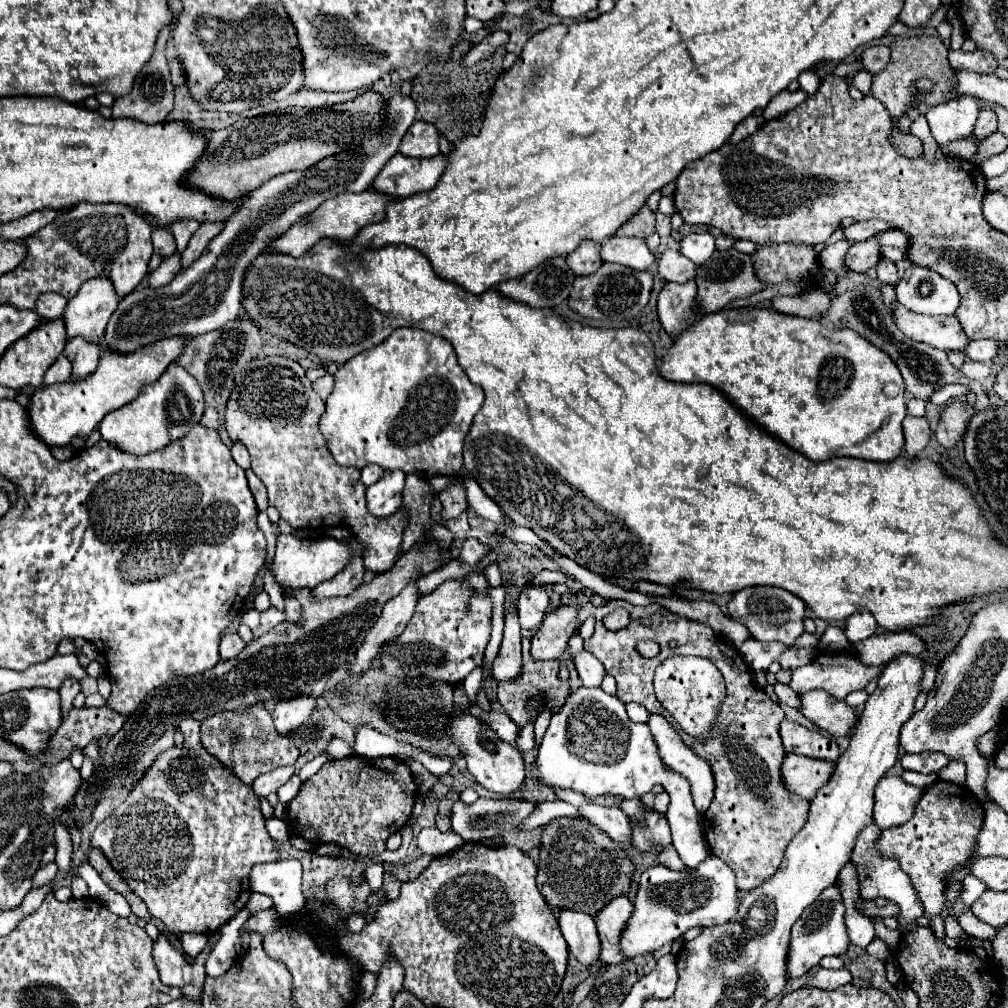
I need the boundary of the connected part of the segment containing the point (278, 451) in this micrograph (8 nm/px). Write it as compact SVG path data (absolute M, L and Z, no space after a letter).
M264 356L256 358L246 366L246 372L238 372L234 376L234 388L230 392L230 400L226 404L224 428L232 442L242 442L252 458L254 474L266 484L270 504L280 512L280 516L294 528L330 528L330 526L346 526L352 530L356 540L366 544L364 566L372 572L386 572L394 566L400 542L402 542L402 506L394 516L376 518L370 516L366 508L366 486L360 482L360 470L350 466L338 466L338 462L330 456L326 442L322 440L322 432L318 428L320 416L326 410L324 402L312 390L312 382L306 378L304 368L296 360L288 360L282 356Z

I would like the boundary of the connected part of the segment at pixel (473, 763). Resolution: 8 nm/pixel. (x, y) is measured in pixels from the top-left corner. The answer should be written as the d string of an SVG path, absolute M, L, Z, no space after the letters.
M456 714L448 722L446 736L450 736L460 746L460 754L466 758L470 774L484 788L488 788L496 794L502 794L506 798L524 788L524 780L526 780L524 772L526 770L524 770L524 760L522 760L520 752L516 748L512 748L510 744L498 740L496 734L486 724L482 724L480 720L476 720L470 714Z

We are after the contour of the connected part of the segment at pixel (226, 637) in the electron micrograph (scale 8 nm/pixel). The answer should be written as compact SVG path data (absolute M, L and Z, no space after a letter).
M232 630L224 632L222 634L222 640L220 640L220 660L230 660L234 656L238 656L238 652L242 652L242 648L246 648L246 642Z

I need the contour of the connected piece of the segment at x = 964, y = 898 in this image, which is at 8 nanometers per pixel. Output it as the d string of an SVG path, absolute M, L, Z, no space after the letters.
M972 874L962 880L962 892L960 892L960 898L954 902L954 916L958 918L958 914L964 910L964 908L970 908L974 904L974 900L978 900L978 896L984 892L984 882L980 882L978 878L974 878Z

